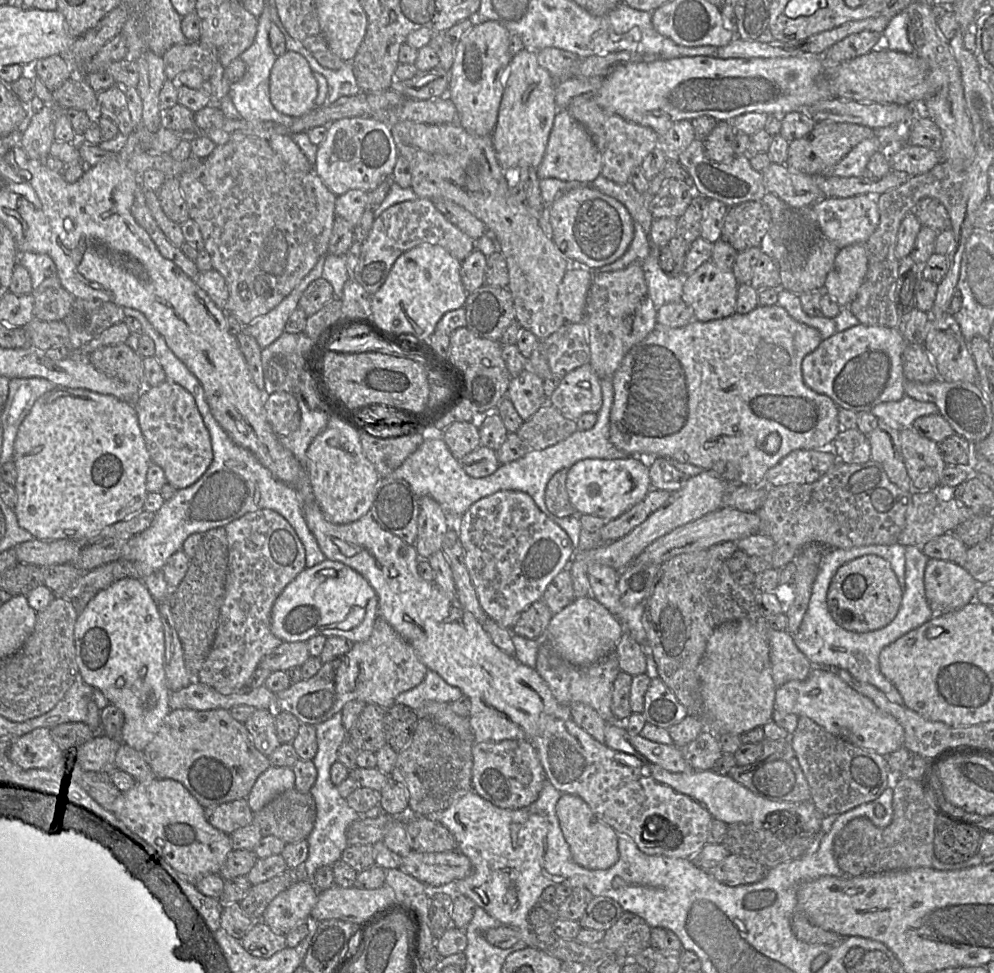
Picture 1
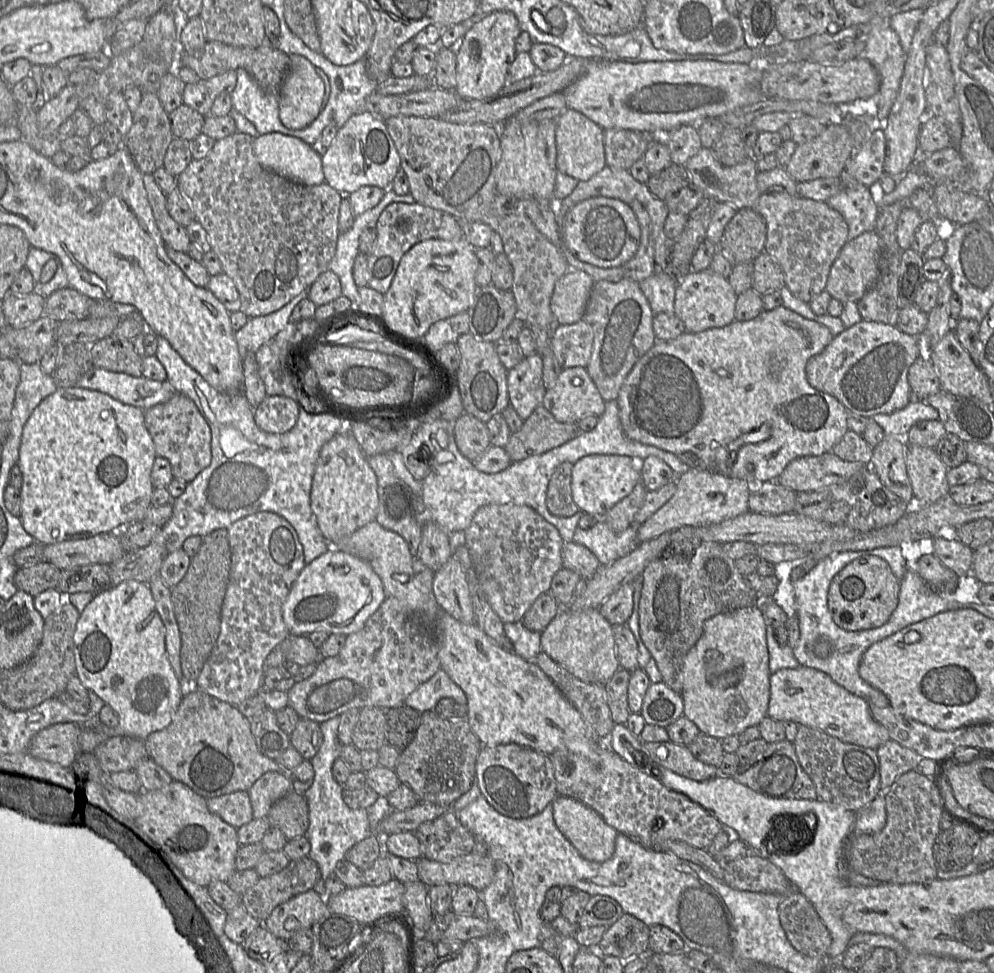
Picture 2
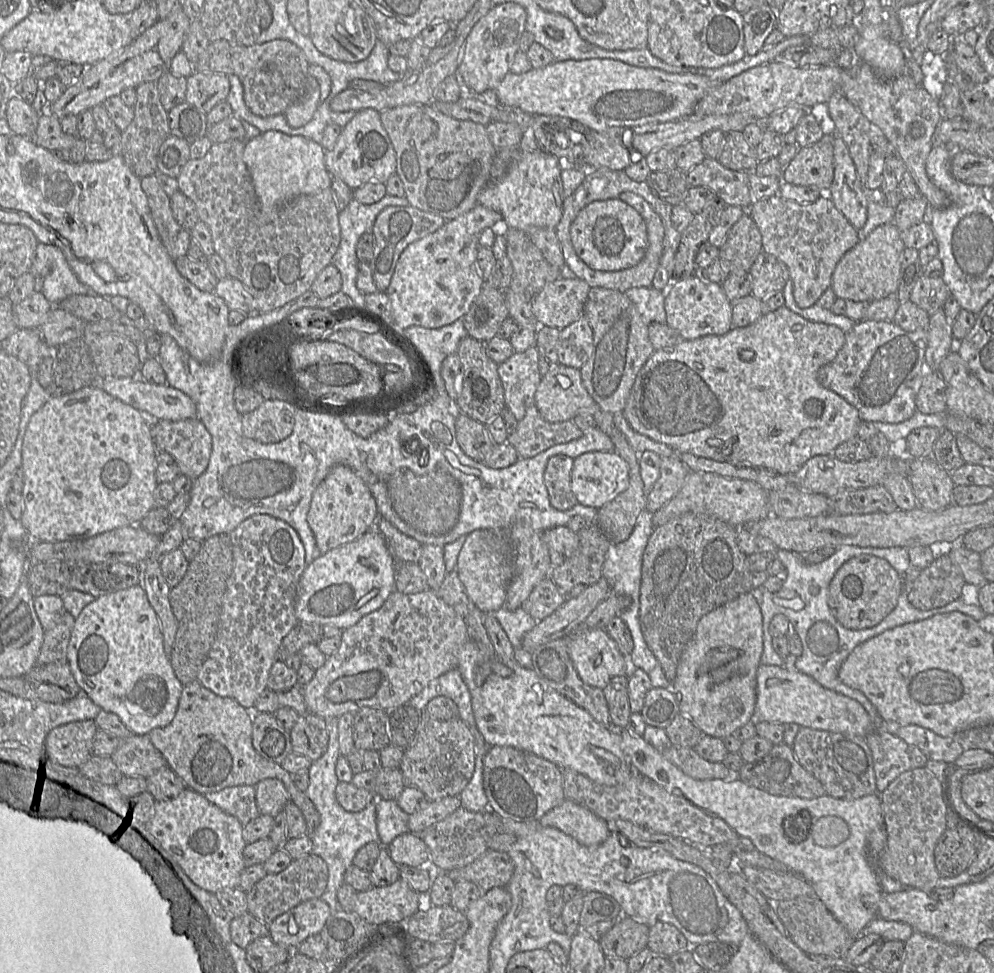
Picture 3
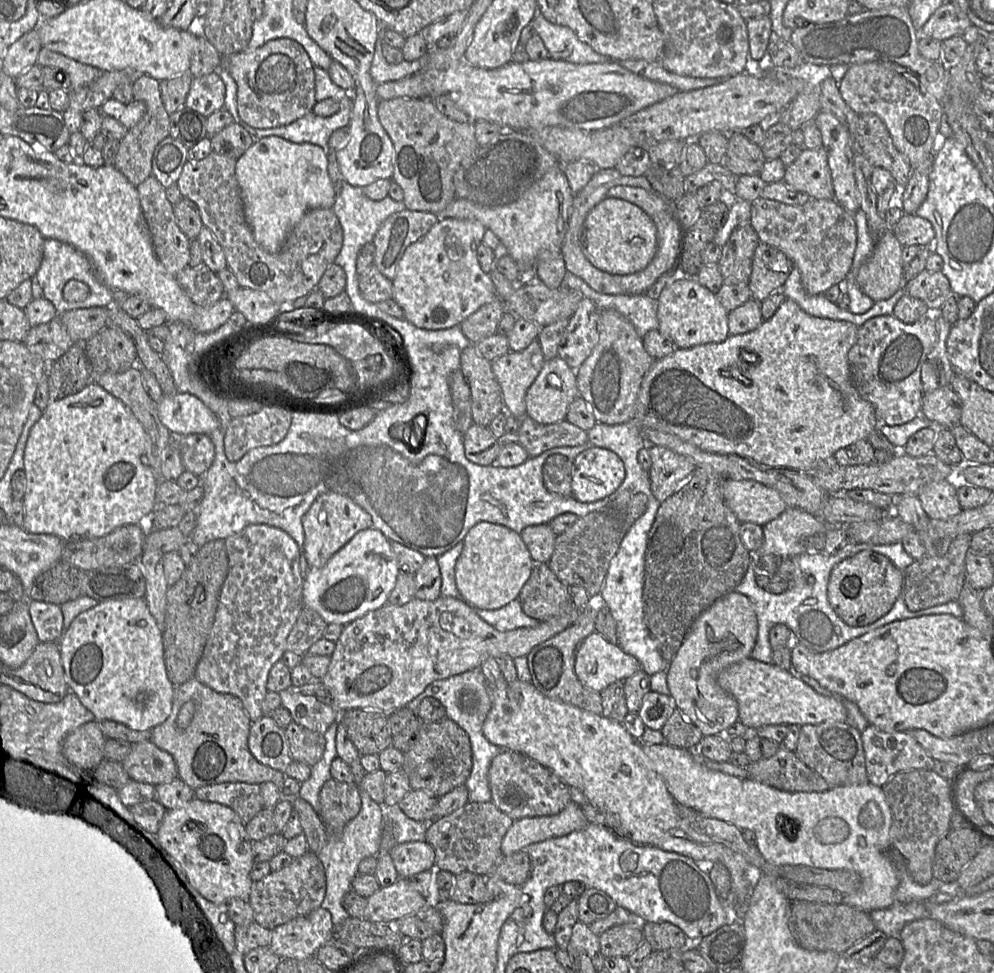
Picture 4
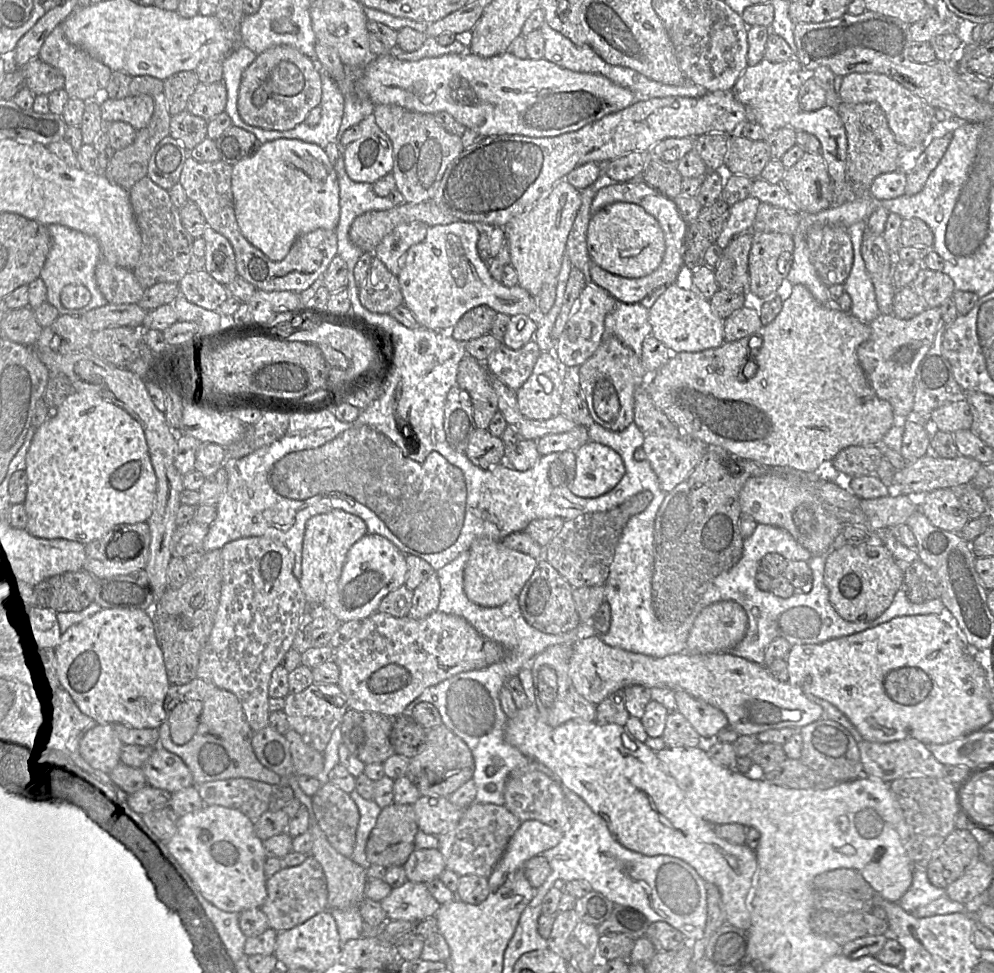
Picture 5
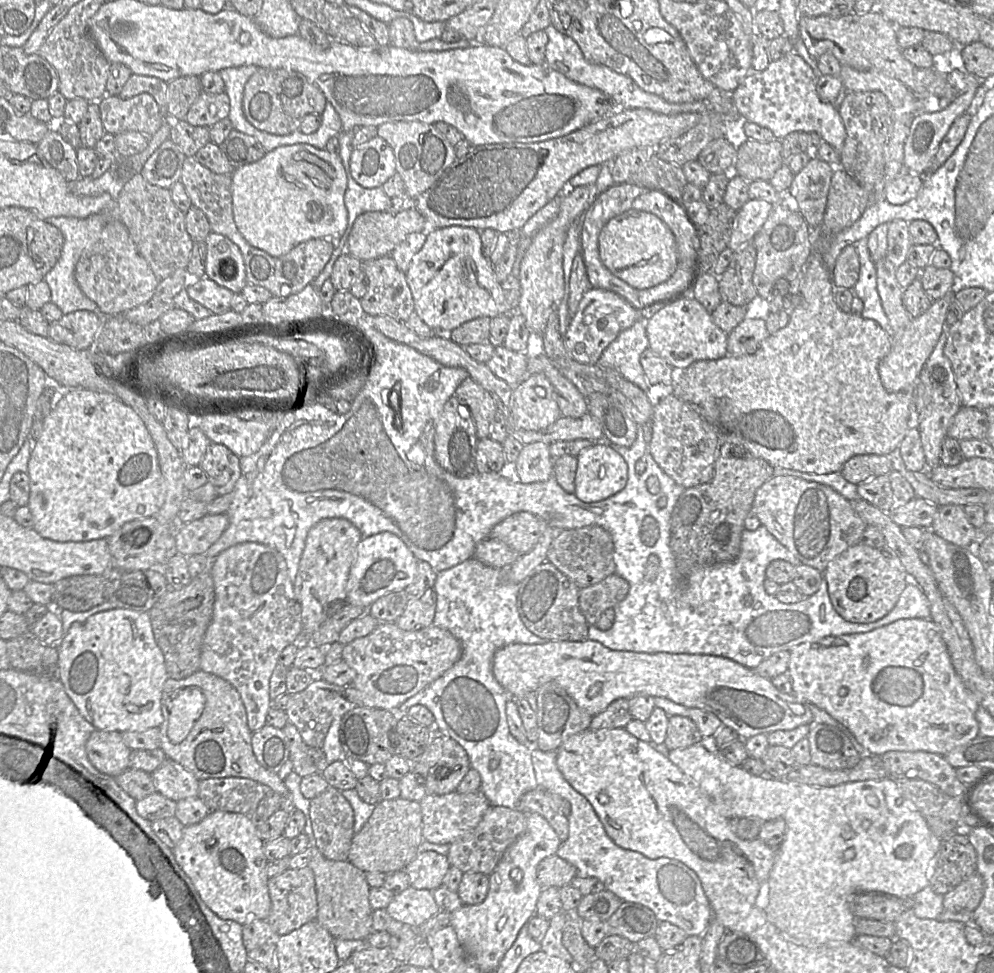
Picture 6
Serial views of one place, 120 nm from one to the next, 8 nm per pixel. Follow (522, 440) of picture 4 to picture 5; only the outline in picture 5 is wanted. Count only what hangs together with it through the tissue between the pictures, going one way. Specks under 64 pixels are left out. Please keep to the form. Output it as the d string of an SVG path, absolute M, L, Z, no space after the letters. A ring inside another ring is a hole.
M576 426L568 432L543 436L536 440L536 445L540 456L545 456L566 450L576 452L589 441L588 429L584 426Z

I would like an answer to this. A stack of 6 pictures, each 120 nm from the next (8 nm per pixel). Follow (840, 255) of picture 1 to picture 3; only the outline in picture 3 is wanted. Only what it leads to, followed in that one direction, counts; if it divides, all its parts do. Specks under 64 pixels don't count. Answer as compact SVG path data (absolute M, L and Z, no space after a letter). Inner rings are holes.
M894 223L884 224L875 228L864 240L859 241L852 249L847 251L836 265L831 282L831 289L836 298L870 303L896 293L899 285L902 255L905 248L902 233Z

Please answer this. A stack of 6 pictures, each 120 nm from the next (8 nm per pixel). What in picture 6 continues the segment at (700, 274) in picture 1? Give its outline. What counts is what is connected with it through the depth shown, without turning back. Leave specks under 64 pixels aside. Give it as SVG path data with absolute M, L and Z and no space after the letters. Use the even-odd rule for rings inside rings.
M691 293L665 303L662 309L645 320L649 348L677 371L696 361L718 360L727 355L728 334L714 323L711 313Z

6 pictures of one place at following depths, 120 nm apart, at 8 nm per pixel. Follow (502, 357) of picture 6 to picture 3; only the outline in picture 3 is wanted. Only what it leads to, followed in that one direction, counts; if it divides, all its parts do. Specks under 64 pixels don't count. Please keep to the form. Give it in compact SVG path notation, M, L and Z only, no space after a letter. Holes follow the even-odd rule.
M536 346L522 353L514 352L498 365L498 374L504 389L505 406L517 421L521 421L527 408L534 405L534 395L542 378Z

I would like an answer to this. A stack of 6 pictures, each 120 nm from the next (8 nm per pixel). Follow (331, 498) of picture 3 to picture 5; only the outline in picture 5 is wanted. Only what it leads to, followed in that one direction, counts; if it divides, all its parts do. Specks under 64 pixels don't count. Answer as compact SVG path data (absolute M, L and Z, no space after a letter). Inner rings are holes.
M340 509L315 515L306 522L299 582L308 604L322 604L329 584L334 584L341 575L350 547L365 534L365 521Z

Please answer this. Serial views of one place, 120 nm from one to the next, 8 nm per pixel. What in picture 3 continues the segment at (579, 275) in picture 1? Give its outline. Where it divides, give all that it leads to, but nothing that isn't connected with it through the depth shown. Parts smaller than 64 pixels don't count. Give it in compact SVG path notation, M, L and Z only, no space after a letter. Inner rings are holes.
M557 278L546 284L531 299L532 312L540 326L563 329L584 315L584 305L590 291L580 278Z

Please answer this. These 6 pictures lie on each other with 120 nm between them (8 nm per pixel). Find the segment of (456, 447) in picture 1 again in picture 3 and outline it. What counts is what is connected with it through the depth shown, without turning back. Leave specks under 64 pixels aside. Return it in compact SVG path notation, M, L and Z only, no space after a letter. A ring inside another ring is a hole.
M456 413L456 439L462 451L477 462L484 462L495 447L487 426L466 416Z

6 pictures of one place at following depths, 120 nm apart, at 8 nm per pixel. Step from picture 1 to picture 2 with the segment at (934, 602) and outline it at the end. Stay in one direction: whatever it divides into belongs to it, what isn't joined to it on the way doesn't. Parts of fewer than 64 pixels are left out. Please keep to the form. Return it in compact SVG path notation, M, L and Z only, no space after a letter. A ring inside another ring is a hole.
M933 553L920 557L916 564L916 572L940 595L952 594L960 578L953 570L944 566Z

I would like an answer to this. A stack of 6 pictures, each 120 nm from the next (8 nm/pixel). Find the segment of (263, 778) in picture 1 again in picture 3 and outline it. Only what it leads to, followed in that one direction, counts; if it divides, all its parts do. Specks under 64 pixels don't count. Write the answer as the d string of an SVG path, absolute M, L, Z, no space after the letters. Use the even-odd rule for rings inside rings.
M268 778L255 785L256 804L262 815L275 817L290 801L288 791L278 779Z

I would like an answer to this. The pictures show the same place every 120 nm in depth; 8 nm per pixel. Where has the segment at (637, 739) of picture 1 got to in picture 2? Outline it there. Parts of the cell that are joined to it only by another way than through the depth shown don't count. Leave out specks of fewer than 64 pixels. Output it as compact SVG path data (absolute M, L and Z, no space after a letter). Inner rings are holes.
M671 741L643 742L643 746L654 762L681 776L706 781L719 775L718 767L697 760L687 746Z

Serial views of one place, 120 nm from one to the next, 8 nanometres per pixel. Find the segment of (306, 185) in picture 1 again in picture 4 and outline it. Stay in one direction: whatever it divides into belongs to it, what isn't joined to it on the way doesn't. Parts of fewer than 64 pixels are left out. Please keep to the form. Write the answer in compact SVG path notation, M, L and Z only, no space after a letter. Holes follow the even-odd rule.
M212 151L199 161L187 161L177 185L182 197L194 202L203 225L209 228L222 246L227 268L237 278L240 287L266 293L274 302L293 302L308 295L327 267L332 264L342 246L342 228L332 208L307 211L286 238L280 250L270 254L255 241L245 220L240 188L236 178L237 159Z

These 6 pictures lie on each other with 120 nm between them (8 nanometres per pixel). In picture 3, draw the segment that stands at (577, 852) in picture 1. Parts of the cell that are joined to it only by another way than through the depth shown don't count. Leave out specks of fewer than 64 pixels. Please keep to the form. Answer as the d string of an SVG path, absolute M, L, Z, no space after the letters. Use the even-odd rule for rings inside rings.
M565 799L539 819L544 827L554 827L570 835L584 846L603 843L611 831L608 823L588 808Z

